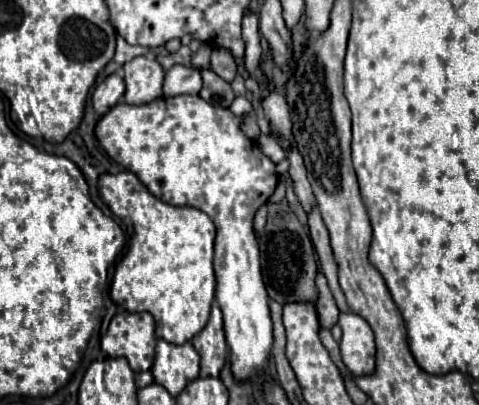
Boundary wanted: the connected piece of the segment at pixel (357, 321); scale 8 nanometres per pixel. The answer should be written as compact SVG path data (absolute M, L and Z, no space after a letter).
M340 312L338 324L342 328L342 340L340 340L342 362L354 376L374 372L376 344L368 322L360 314Z

